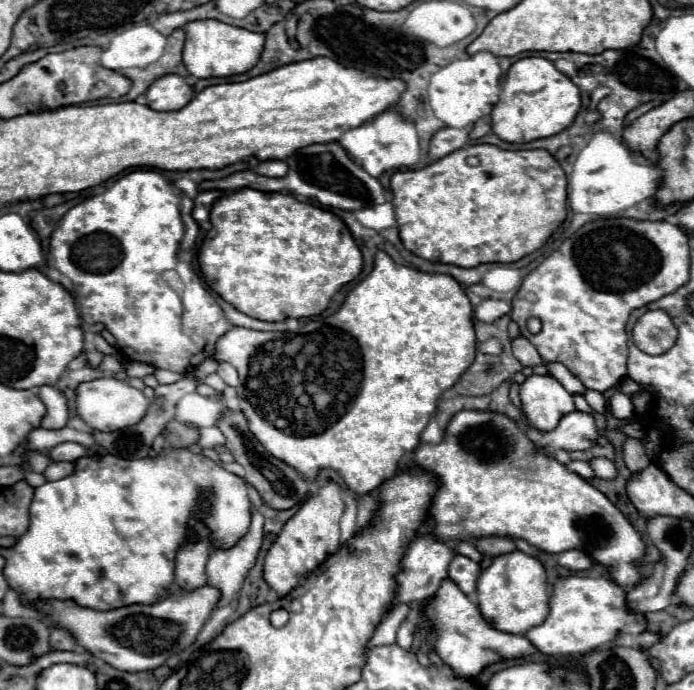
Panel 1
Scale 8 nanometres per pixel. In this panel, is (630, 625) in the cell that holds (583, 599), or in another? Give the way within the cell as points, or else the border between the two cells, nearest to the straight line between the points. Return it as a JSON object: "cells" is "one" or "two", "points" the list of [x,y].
{"cells":"one","points":[[593,609]]}

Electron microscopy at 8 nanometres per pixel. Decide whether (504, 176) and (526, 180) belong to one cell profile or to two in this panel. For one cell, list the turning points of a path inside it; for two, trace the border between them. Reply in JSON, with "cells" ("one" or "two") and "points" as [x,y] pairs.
{"cells":"one","points":[[515,175]]}

